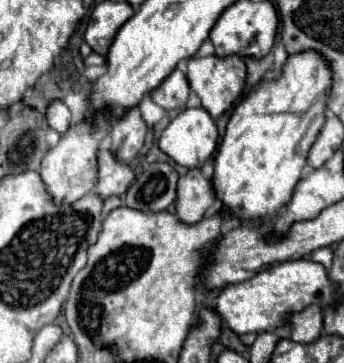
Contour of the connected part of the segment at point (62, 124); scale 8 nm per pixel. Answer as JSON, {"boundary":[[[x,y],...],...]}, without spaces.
{"boundary":[[[53,101],[49,107],[47,107],[47,121],[49,121],[49,127],[63,133],[69,129],[69,123],[71,123],[71,111],[69,107],[63,103],[63,101]]]}

